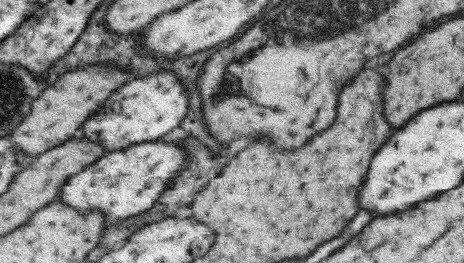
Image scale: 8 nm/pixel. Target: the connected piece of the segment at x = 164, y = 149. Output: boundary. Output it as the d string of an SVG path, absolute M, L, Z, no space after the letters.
M155 140L130 146L117 152L106 152L107 156L101 155L83 172L70 176L60 186L59 200L77 210L97 208L105 214L106 220L121 220L152 208L165 184L188 166L186 150L173 141Z

